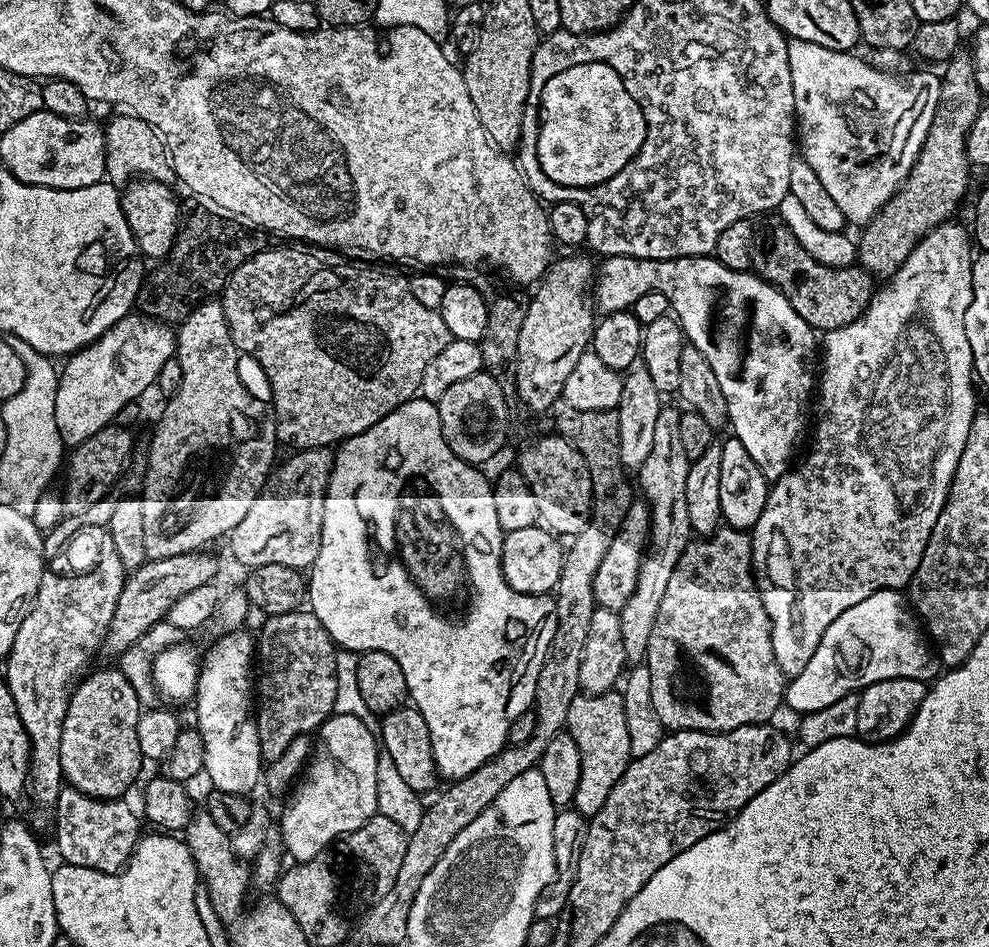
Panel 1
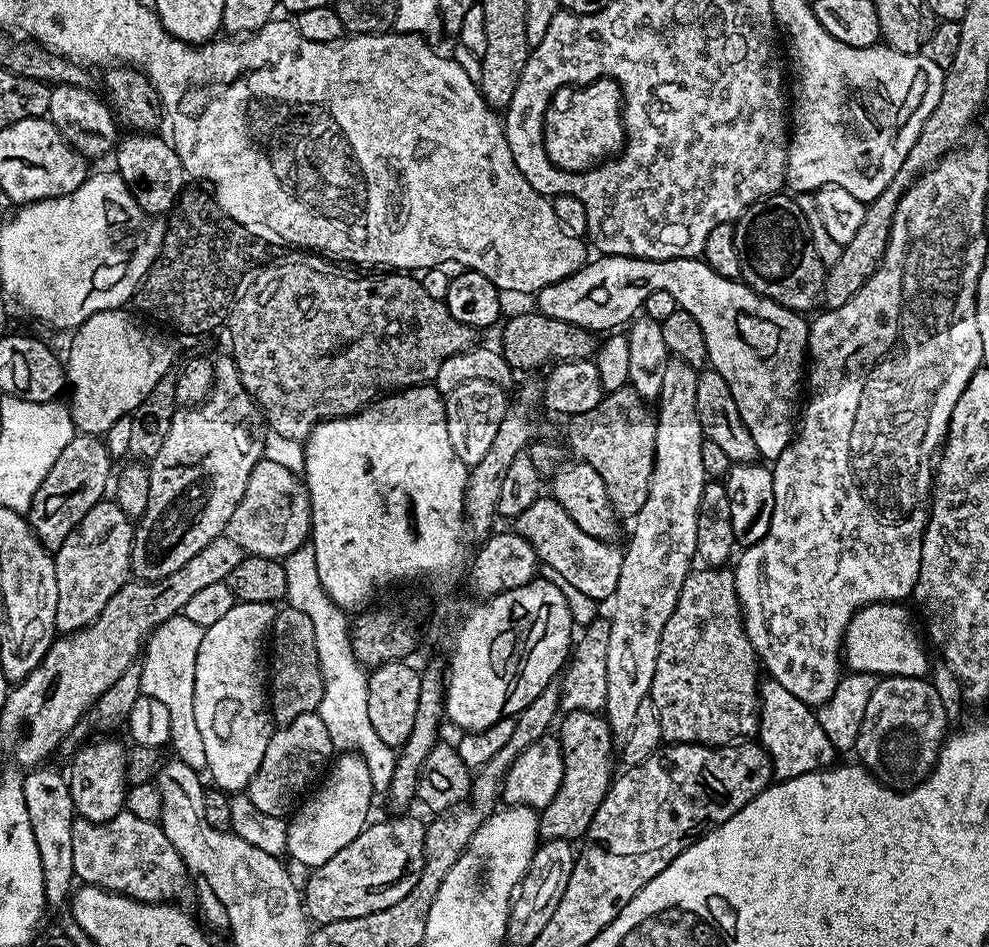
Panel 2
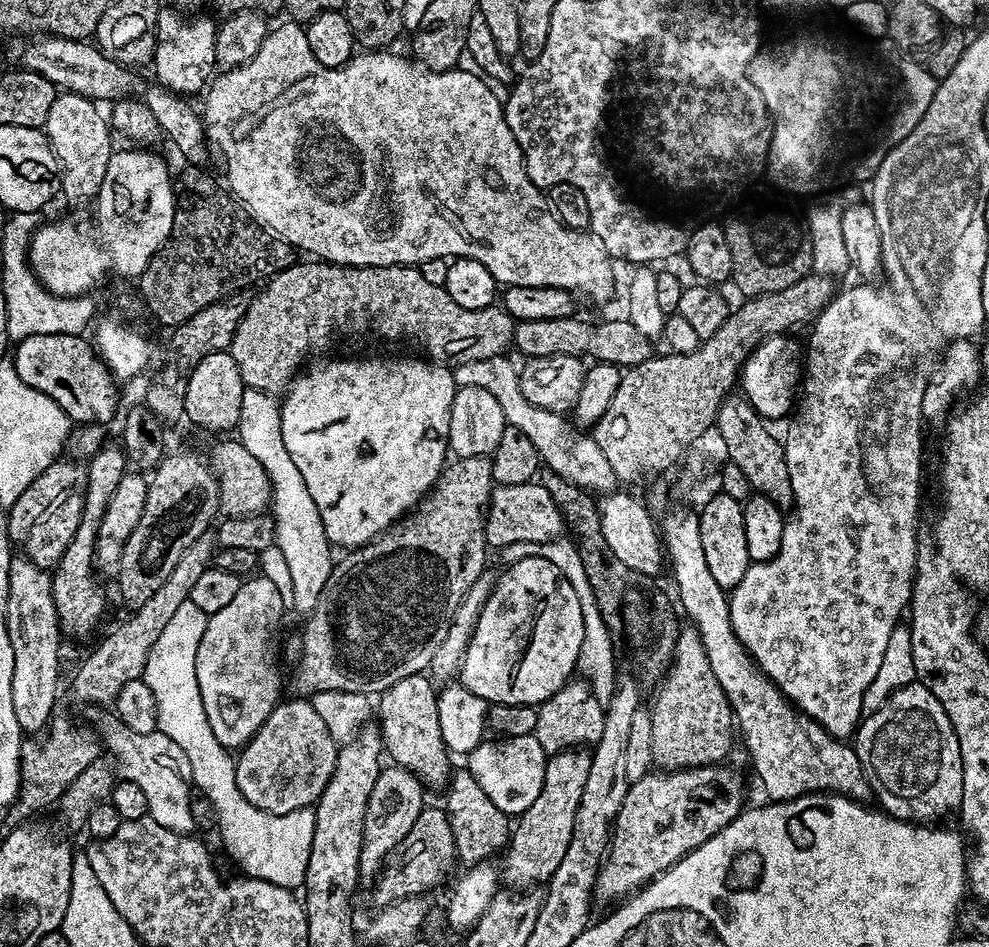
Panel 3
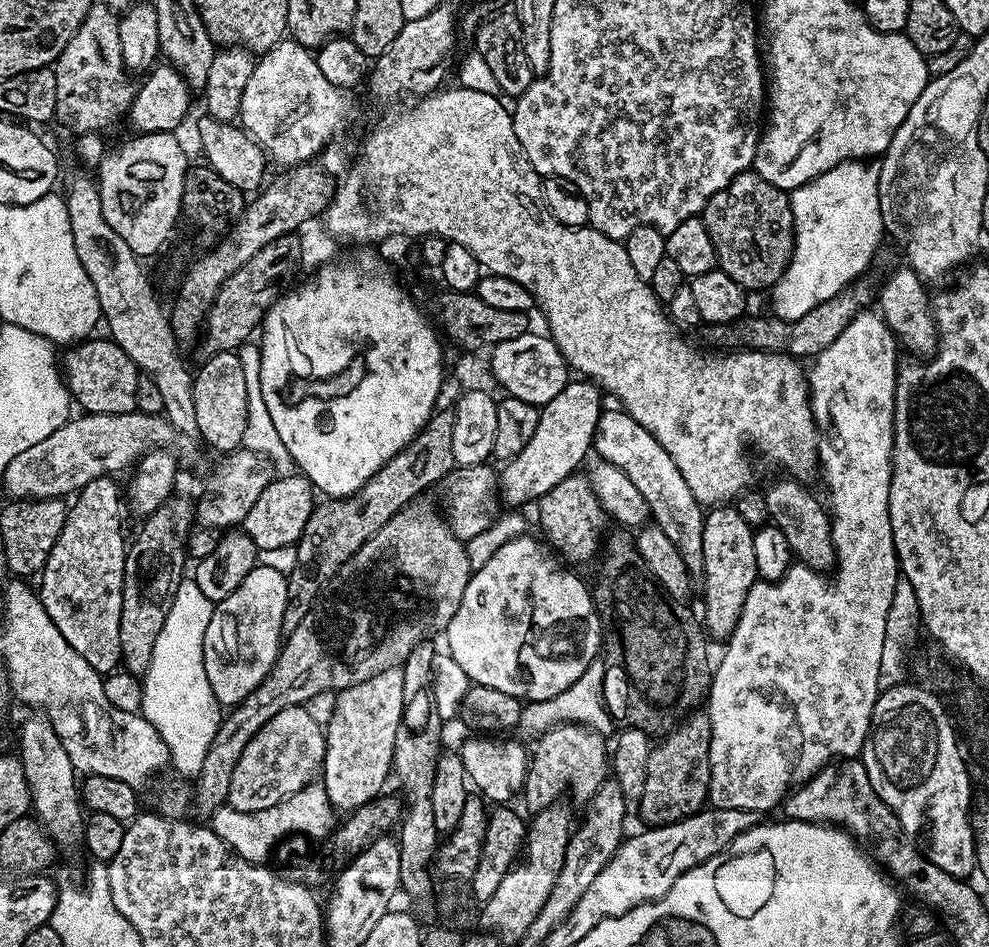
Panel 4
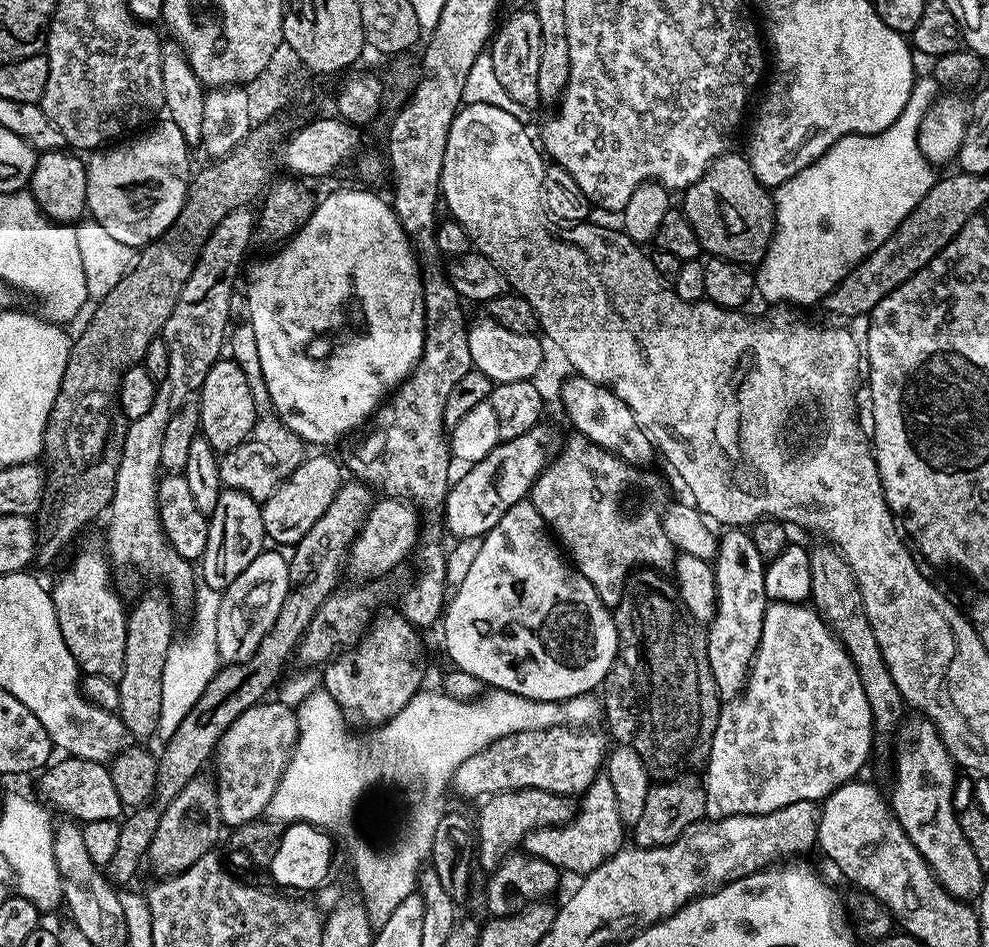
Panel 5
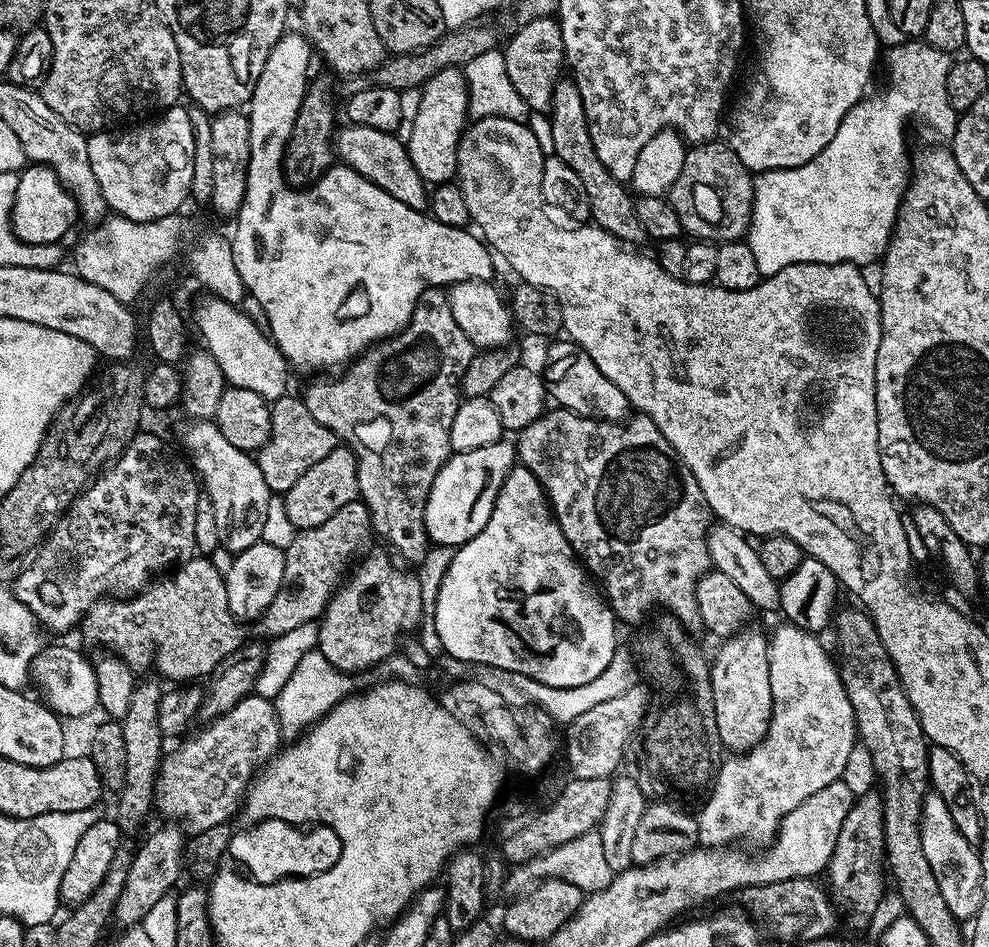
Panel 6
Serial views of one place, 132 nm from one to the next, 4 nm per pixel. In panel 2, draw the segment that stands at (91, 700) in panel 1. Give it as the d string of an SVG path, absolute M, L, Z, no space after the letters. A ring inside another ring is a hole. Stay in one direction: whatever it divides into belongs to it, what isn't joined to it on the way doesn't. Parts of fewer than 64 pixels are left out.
M96 740L78 749L72 760L72 769L67 769L66 779L72 795L72 806L79 819L95 824L110 822L110 818L125 811L124 799L130 787L125 745L120 745L116 740Z

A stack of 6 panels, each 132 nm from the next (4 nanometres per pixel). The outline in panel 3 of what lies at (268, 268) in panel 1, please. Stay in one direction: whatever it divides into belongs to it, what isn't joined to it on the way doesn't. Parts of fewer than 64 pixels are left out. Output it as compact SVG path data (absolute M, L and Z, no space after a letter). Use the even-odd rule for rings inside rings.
M297 262L271 277L249 302L248 308L246 304L243 309L230 351L245 388L257 388L269 394L283 393L301 371L300 363L315 348L326 351L339 336L364 336L373 332L384 340L413 340L427 359L449 366L502 356L513 347L517 321L503 307L465 310L450 298L444 286L426 282L419 267L395 264L381 268L349 268L347 264L308 263L312 264Z

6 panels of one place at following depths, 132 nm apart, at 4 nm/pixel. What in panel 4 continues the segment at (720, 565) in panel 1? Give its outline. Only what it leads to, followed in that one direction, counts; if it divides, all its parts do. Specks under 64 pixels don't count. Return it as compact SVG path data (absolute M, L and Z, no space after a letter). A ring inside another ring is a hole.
M693 710L681 720L684 721L676 729L673 727L660 745L657 743L653 747L646 762L646 786L638 807L641 818L645 820L643 823L648 826L676 824L709 803L710 718L707 711Z

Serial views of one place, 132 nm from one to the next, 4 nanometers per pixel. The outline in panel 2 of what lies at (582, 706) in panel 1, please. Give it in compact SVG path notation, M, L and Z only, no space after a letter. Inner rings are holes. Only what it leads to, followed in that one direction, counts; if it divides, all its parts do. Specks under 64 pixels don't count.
M564 712L559 721L558 739L564 751L562 786L554 794L554 802L540 813L540 835L544 840L579 841L588 832L602 798L606 798L608 785L614 779L612 747L614 741L608 721L600 712Z

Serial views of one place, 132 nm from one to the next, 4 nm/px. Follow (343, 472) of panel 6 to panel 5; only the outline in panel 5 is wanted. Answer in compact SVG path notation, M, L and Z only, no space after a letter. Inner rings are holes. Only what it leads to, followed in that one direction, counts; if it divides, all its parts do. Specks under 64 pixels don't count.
M309 455L298 466L298 470L294 470L294 474L283 480L278 490L274 490L274 494L263 501L260 517L265 537L273 545L296 545L302 538L306 538L310 526L314 526L314 522L326 514L326 506L330 506L334 494L338 494L341 483L340 468L330 457Z

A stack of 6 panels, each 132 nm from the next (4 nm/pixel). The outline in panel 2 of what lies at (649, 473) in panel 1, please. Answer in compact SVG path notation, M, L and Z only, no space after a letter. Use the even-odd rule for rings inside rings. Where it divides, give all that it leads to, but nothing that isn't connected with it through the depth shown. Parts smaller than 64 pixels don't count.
M675 358L669 359L666 371L662 377L662 390L658 397L658 405L660 409L655 409L656 418L656 457L654 458L654 470L650 478L650 490L646 494L646 506L642 506L642 510L634 517L634 523L631 525L632 537L629 538L628 544L623 545L624 557L622 558L622 571L618 574L618 586L616 594L610 601L612 613L610 619L610 643L606 649L606 702L602 709L602 715L608 721L610 730L612 731L613 741L623 742L630 734L630 730L634 727L634 721L638 715L638 709L642 707L642 702L649 699L652 683L654 682L654 670L658 666L658 646L662 642L662 630L666 630L666 622L670 622L670 614L674 614L674 606L678 602L678 594L682 594L682 582L686 582L688 573L693 571L694 563L697 559L696 543L698 542L698 502L702 502L702 490L706 483L706 477L702 470L702 442L704 441L704 431L698 422L698 372L697 369L691 368L686 362Z

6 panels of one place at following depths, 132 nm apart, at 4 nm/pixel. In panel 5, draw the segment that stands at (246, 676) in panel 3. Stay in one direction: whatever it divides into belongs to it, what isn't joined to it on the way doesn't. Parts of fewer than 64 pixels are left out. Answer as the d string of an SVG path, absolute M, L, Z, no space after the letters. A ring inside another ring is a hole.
M265 550L230 582L221 595L217 618L217 653L224 664L246 662L258 650L258 642L266 638L288 589L288 562L274 550Z

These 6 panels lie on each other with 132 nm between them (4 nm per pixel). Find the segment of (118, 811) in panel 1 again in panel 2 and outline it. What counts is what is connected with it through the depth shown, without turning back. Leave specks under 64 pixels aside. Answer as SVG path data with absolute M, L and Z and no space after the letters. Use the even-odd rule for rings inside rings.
M128 811L119 812L110 822L95 824L89 820L73 819L74 834L74 870L75 879L84 884L92 884L95 888L104 888L107 892L116 892L120 896L128 896L132 900L145 902L180 902L188 892L190 873L182 862L178 850L170 846L170 838L160 829L157 822L142 822L142 818L134 818Z

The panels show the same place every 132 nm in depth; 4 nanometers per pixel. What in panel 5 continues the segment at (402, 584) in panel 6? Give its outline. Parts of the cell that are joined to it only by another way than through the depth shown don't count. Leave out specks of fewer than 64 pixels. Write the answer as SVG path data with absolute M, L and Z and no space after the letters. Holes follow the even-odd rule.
M399 611L382 612L351 650L337 655L322 668L323 691L332 695L349 721L360 724L384 724L391 716L399 712L401 715L424 684L421 633Z

